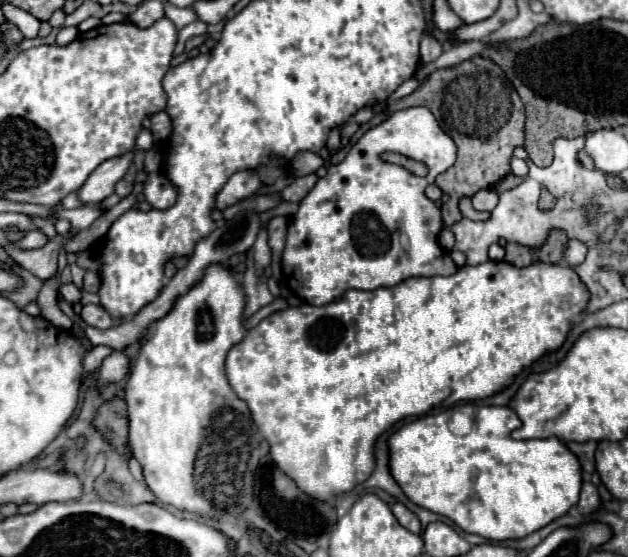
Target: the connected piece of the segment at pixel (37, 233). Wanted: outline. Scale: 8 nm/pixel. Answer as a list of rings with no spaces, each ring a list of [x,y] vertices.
[[[32,230],[22,240],[18,240],[16,246],[28,250],[28,248],[42,248],[46,242],[48,242],[48,236],[42,230]]]

